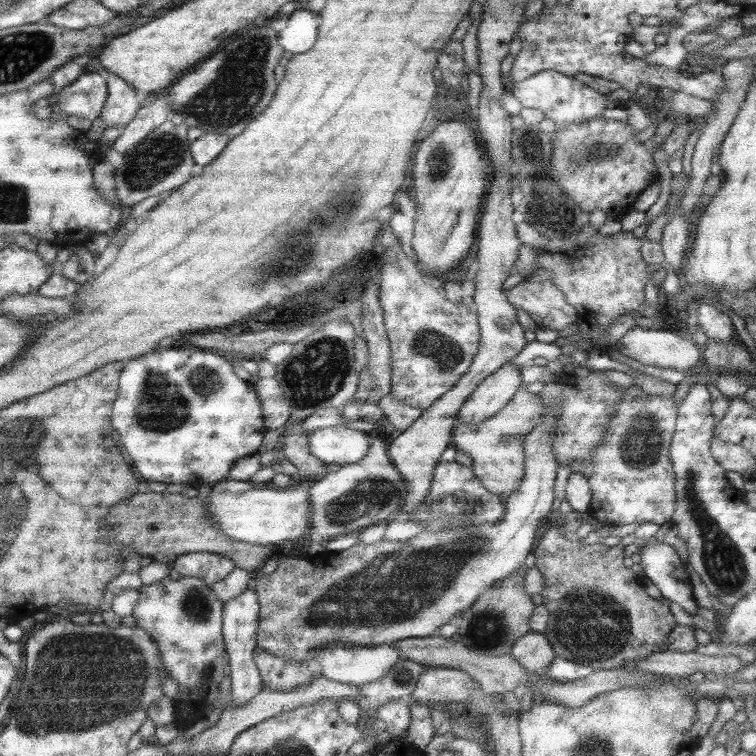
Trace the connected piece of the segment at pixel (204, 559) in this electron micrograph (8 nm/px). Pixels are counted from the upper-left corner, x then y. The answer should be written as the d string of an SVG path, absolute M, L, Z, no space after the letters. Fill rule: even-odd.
M207 552L180 554L169 565L169 568L175 569L179 576L201 579L209 585L223 580L233 567L233 562L228 558Z

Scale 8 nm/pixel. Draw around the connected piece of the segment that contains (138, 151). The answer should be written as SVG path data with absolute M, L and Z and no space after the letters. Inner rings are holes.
M168 119L151 129L145 138L123 156L121 164L113 170L115 197L119 207L131 207L145 198L175 190L195 174L196 167L190 156L190 143L186 138L187 128L183 122L173 125Z

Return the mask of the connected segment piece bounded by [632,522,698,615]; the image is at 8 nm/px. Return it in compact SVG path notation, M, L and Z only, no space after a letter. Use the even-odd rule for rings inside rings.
M652 522L639 523L639 526L632 531L635 538L640 538L643 540L643 546L641 546L641 551L639 551L640 556L640 566L642 568L641 577L647 578L657 590L661 593L661 597L667 598L669 602L675 602L683 608L683 610L689 615L693 615L697 612L698 606L693 600L693 595L691 594L691 586L688 582L688 575L685 572L685 562L679 559L679 556L673 550L673 547L667 545L666 543L661 543L655 541L655 532L659 530L658 524L653 524Z

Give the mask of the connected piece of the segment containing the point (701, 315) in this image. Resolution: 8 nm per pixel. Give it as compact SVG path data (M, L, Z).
M705 303L695 304L694 307L696 308L696 319L693 320L707 339L713 339L713 341L731 340L734 327L725 313L719 311L713 305Z

